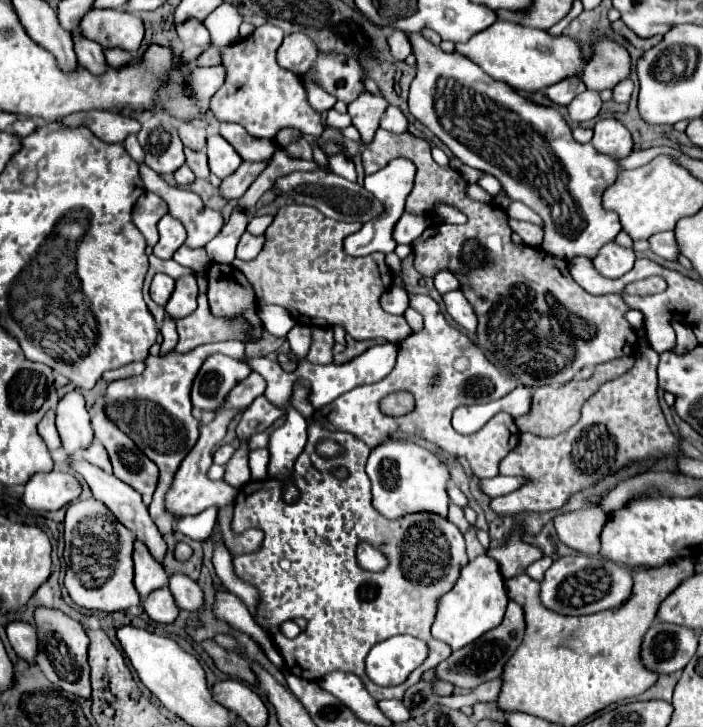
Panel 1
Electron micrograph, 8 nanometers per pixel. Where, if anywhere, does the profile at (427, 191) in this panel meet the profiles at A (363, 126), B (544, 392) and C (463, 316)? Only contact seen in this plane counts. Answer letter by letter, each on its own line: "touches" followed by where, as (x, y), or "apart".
A: touches (372, 141)
B: touches (555, 385)
C: touches (468, 301)

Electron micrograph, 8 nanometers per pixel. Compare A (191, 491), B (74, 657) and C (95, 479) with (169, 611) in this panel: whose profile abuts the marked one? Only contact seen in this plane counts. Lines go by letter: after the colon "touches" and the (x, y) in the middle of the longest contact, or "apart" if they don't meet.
A: apart
B: apart
C: apart

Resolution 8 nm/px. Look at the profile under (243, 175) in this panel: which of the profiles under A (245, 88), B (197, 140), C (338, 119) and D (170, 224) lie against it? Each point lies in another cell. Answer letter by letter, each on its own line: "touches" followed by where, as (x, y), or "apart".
A: apart
B: apart
C: apart
D: apart

